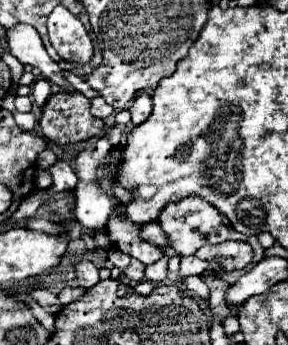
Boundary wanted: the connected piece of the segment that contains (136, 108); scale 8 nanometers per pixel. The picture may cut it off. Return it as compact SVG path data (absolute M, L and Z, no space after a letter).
M139 94L139 96L133 100L129 112L131 112L133 124L145 122L145 120L149 118L149 114L151 114L151 96L149 96L149 94Z

